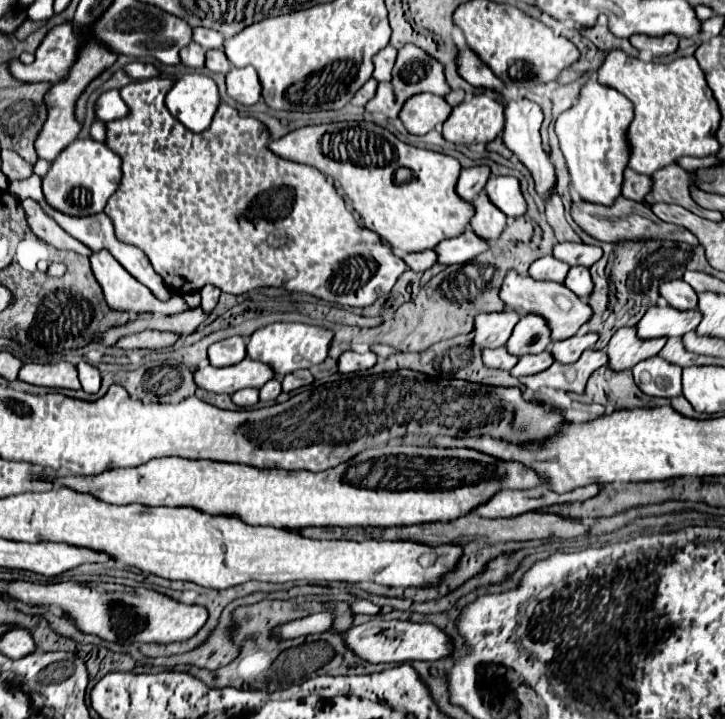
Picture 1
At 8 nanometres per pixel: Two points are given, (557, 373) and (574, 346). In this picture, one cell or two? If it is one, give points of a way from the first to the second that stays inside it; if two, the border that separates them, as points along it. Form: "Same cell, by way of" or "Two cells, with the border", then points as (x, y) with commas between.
Two cells, with the border (555, 362), (564, 364), (575, 363), (575, 361), (578, 361), (579, 357), (581, 357), (581, 355), (583, 354), (583, 351), (594, 348)

